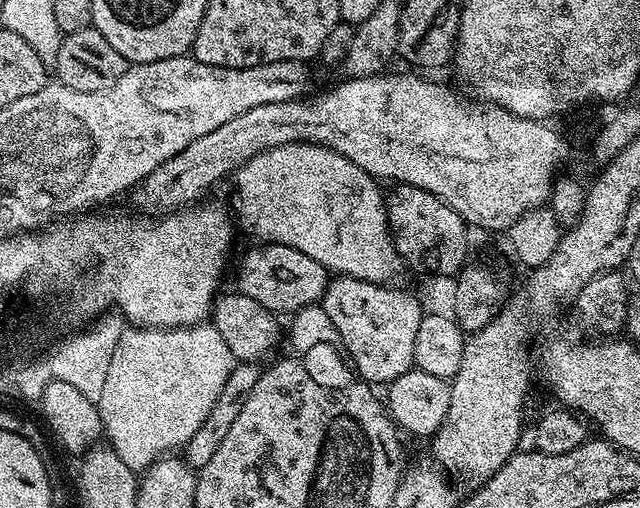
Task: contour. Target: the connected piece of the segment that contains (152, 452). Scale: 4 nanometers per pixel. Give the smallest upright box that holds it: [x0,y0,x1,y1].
[97,322,235,474]

